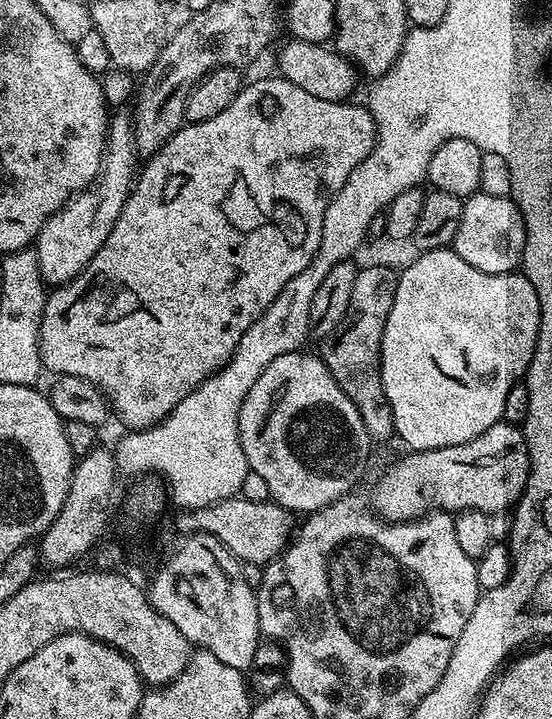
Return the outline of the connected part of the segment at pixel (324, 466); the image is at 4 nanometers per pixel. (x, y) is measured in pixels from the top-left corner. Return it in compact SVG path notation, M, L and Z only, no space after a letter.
M308 350L282 354L282 358L274 358L274 362L270 362L270 366L266 366L266 370L262 370L258 382L254 382L254 386L250 386L250 394L246 394L246 402L242 402L238 426L240 427L240 445L248 459L249 469L258 473L266 482L269 497L293 514L317 512L319 508L325 508L328 504L333 504L334 501L349 495L355 489L352 487L363 478L364 467L368 464L368 455L374 448L374 441L370 438L366 426L362 426L362 418L359 416L357 408L354 407L354 402L350 402L350 398L346 398L342 386L338 386L338 382L334 382L334 374L330 374L328 367L320 361L319 355L312 353L311 356Z

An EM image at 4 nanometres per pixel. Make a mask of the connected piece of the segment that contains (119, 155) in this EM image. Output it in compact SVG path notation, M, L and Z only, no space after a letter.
M113 115L108 126L108 137L104 143L104 161L100 164L100 175L83 192L76 193L44 223L34 241L34 251L38 254L38 270L42 270L45 285L68 284L90 263L94 254L102 250L106 234L114 230L118 214L132 193L134 169L137 167L136 133L131 119Z

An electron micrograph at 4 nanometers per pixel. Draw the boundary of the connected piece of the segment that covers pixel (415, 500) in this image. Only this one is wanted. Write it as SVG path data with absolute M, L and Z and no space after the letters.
M495 424L478 438L458 446L404 455L408 456L385 470L372 492L371 507L381 520L419 520L429 512L455 514L468 508L489 514L507 513L524 493L528 481L528 447L523 431L514 424Z

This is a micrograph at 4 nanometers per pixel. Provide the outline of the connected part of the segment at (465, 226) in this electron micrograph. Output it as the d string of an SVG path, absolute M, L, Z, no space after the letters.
M478 191L464 200L462 222L458 222L458 234L451 247L460 255L462 262L470 262L474 270L502 274L515 272L521 267L525 242L524 219L512 197L494 198L494 194Z

